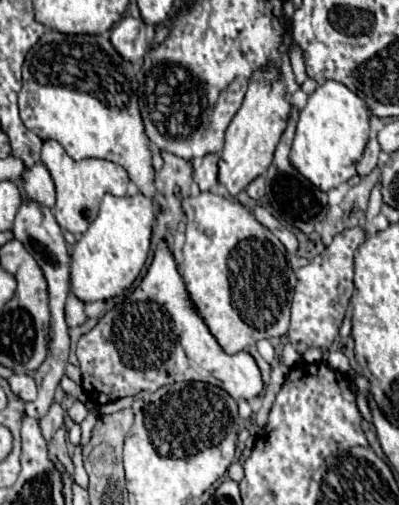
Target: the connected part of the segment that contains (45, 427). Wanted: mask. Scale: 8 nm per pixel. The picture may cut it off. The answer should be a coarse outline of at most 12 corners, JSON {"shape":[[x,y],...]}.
{"shape":[[52,403],[40,419],[48,443],[56,429],[64,425],[64,409]]}

